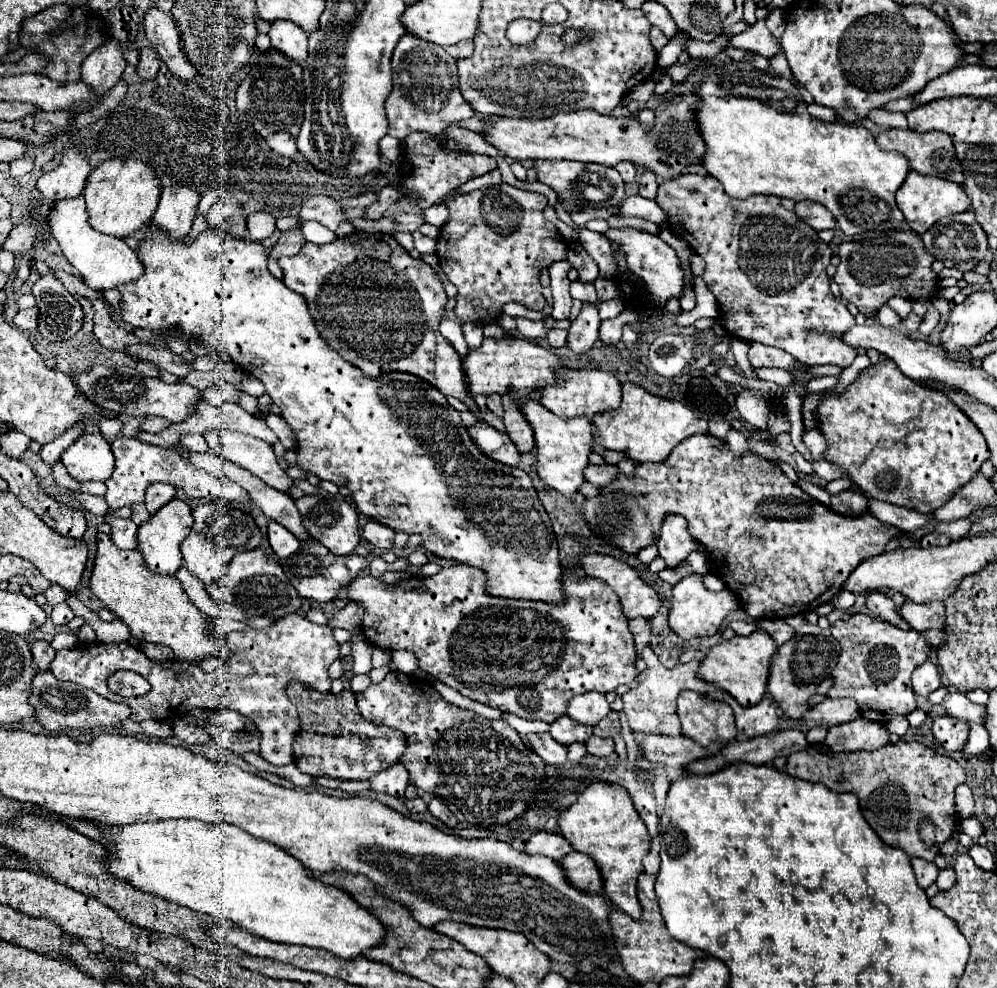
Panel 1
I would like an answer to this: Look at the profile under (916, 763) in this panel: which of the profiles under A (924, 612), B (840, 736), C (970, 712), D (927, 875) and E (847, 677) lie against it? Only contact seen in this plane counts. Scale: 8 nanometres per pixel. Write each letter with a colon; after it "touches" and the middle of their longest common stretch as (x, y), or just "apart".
A: apart
B: touches (853, 751)
C: apart
D: touches (922, 858)
E: apart

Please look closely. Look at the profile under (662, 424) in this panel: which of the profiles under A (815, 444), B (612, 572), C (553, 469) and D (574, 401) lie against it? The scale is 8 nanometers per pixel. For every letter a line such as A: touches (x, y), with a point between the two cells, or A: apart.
A: apart
B: apart
C: touches (596, 429)
D: touches (615, 407)

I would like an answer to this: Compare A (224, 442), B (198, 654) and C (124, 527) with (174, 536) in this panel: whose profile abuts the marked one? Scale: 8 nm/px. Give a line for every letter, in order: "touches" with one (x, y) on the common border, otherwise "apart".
A: apart
B: touches (149, 567)
C: touches (136, 537)

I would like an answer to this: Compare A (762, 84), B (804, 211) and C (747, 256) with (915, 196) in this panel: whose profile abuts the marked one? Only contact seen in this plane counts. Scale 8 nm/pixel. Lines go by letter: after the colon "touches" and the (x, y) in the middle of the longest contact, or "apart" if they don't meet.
A: touches (895, 196)
B: apart
C: apart

